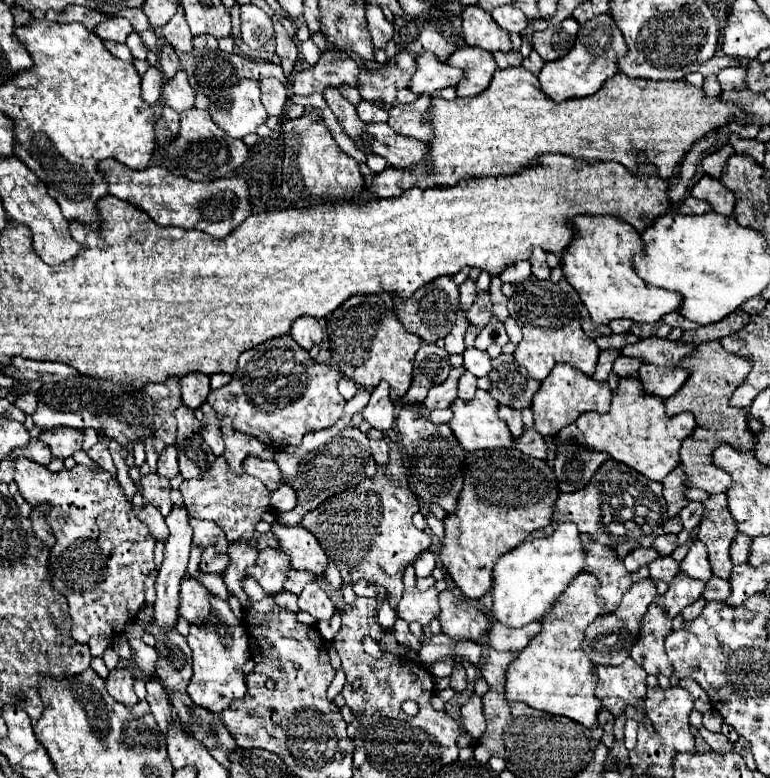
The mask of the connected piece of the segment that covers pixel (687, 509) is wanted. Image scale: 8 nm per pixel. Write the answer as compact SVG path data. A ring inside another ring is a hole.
M687 503L687 505L683 507L683 511L679 513L679 517L681 517L681 521L683 521L683 527L685 527L687 531L691 531L695 525L699 525L699 521L701 521L701 517L703 517L703 505L701 505L701 503Z

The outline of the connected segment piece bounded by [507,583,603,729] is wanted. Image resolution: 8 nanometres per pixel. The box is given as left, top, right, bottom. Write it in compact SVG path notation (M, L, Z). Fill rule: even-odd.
M571 583L567 595L543 617L543 629L507 669L507 699L523 701L539 711L565 715L589 729L597 727L597 713L601 701L595 695L597 675L595 665L583 651L583 633L603 613L603 599L591 597L579 583Z

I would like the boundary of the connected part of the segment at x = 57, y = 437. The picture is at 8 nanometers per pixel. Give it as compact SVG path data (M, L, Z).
M57 427L51 431L41 431L37 437L39 441L47 443L55 459L67 459L75 453L75 449L81 449L83 443L83 431L81 429L69 429L69 427Z

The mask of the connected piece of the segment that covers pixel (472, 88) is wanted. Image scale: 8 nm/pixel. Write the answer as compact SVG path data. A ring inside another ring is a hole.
M463 47L455 51L455 55L451 55L447 63L465 71L465 79L457 87L459 97L475 97L483 93L491 83L493 71L497 69L493 55L479 47Z

